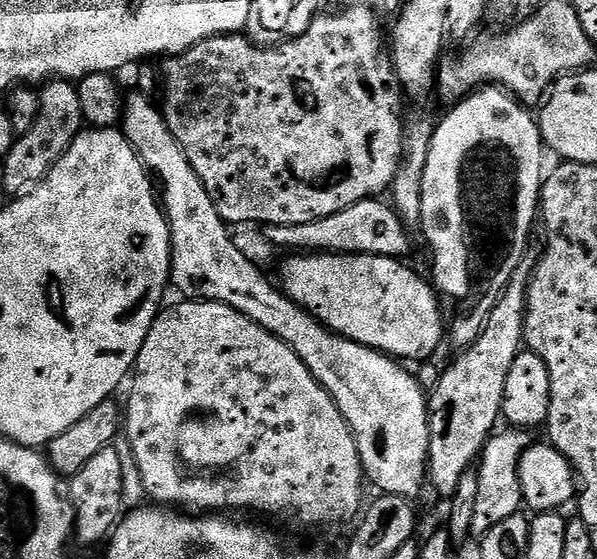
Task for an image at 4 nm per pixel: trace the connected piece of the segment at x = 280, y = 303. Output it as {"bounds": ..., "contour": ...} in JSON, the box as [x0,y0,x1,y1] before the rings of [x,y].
{"bounds":[121,90,429,498],"contour":[[[140,90],[126,93],[125,107],[121,115],[121,131],[124,138],[133,146],[144,168],[157,181],[161,189],[161,207],[167,217],[171,230],[171,278],[170,283],[176,291],[189,300],[208,300],[229,306],[245,318],[257,322],[269,334],[273,334],[281,342],[285,342],[305,362],[309,374],[317,378],[317,382],[333,398],[337,410],[351,427],[353,438],[361,454],[363,475],[380,489],[380,493],[388,496],[404,496],[414,498],[422,490],[428,479],[427,455],[429,454],[429,396],[414,375],[407,373],[402,363],[386,352],[378,352],[369,346],[361,346],[349,338],[339,336],[322,324],[315,316],[309,315],[299,304],[294,304],[283,291],[282,287],[271,285],[271,280],[246,256],[239,252],[237,245],[231,241],[229,226],[217,214],[217,206],[213,206],[213,198],[209,198],[209,190],[197,178],[193,166],[189,166],[189,158],[185,158],[185,150],[173,138],[173,130],[169,130],[167,119],[162,111],[151,101],[152,97]]]}

